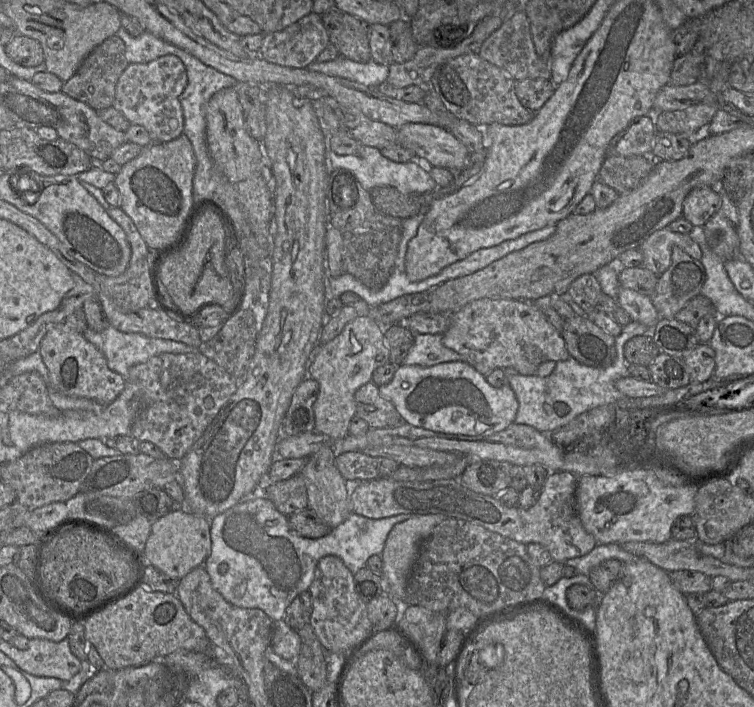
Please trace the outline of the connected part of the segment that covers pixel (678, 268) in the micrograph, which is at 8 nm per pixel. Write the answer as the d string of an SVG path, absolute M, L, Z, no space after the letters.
M676 248L671 265L659 275L651 294L659 319L673 319L695 296L700 294L706 280L702 262Z

